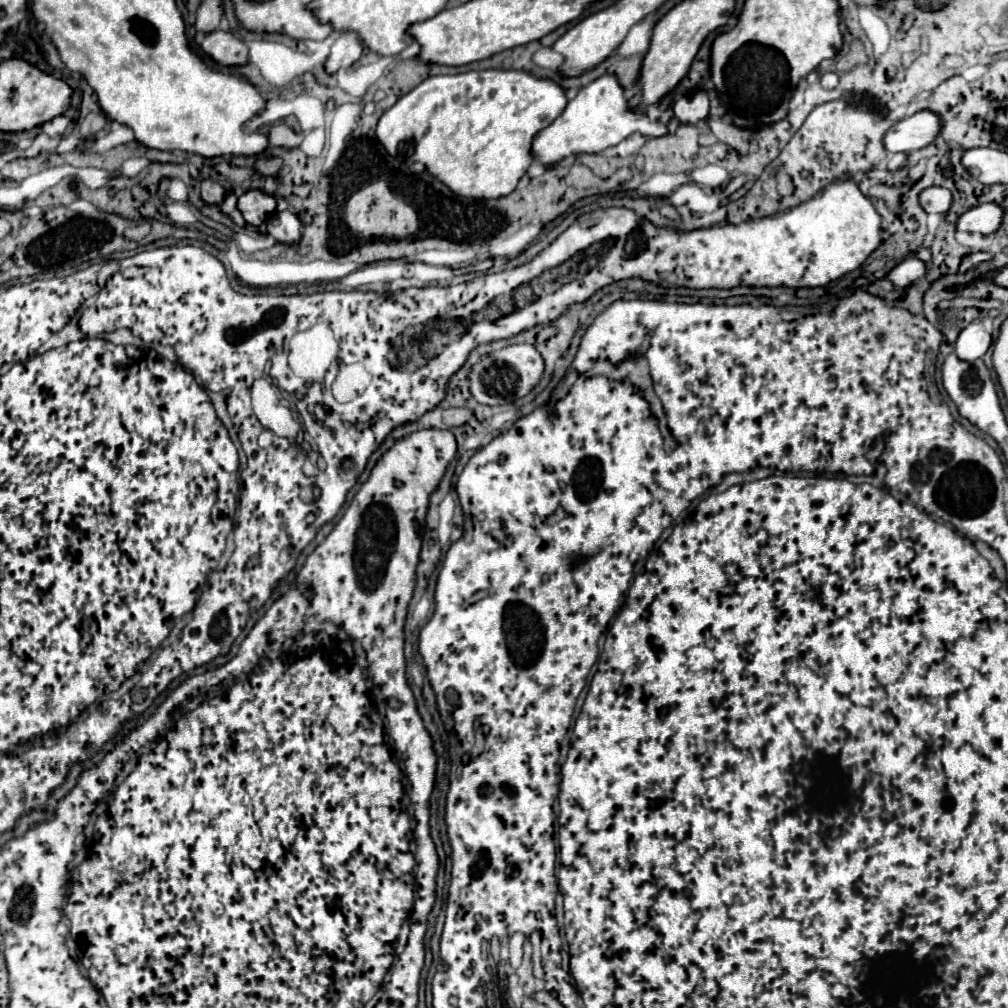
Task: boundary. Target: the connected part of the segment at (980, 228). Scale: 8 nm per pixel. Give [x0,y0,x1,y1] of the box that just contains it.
[956,203,1002,233]

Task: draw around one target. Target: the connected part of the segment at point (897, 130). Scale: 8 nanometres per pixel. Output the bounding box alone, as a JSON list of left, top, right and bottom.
[884,111,940,153]

